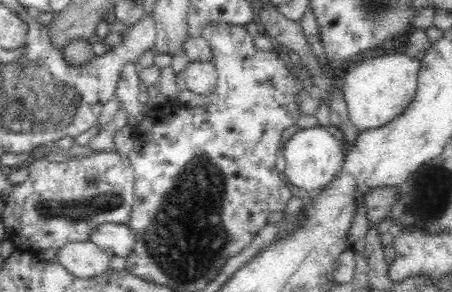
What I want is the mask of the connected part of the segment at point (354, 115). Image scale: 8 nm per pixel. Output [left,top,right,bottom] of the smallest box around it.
[341,52,420,130]

